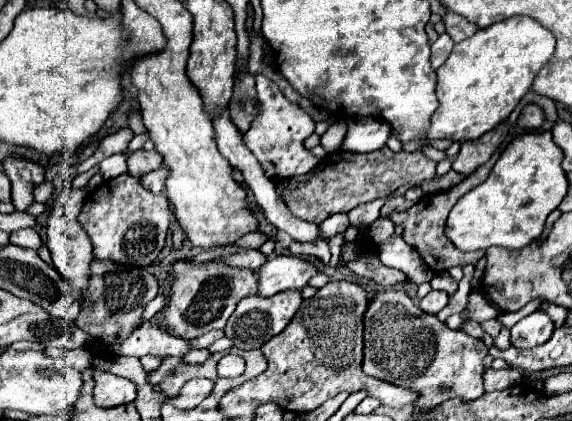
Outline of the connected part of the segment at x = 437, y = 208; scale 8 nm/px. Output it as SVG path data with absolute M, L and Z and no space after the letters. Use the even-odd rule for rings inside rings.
M492 160L484 166L480 166L476 172L472 172L468 178L464 178L460 184L444 190L444 192L436 192L436 194L426 194L420 202L416 202L410 210L406 212L394 212L390 218L392 222L404 222L404 240L406 244L410 244L418 254L420 258L424 260L424 264L432 270L432 272L444 272L444 270L450 270L454 266L466 266L466 264L476 264L482 256L484 256L484 250L476 250L476 252L462 252L458 250L446 236L444 236L444 224L446 224L446 218L450 214L450 210L454 208L454 204L458 202L458 198L462 198L466 192L470 192L474 186L482 184L486 178L488 178L488 172L492 168Z

